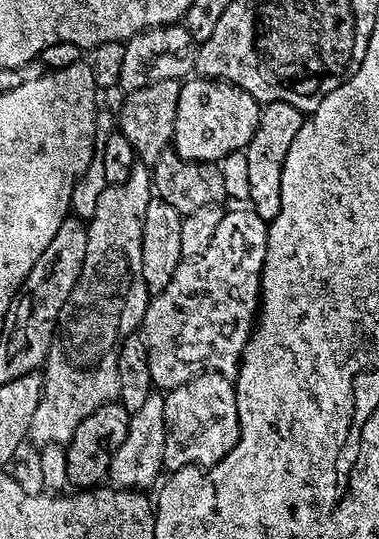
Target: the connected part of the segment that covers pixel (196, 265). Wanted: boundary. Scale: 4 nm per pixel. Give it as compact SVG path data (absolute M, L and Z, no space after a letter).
M249 206L227 207L224 218L220 218L216 231L212 233L212 242L208 242L208 246L196 254L179 256L168 278L147 291L144 314L140 314L136 331L142 337L150 378L155 385L165 386L179 380L198 364L234 364L238 339L242 337L250 318L258 267L266 254L266 226L267 221L257 216Z

